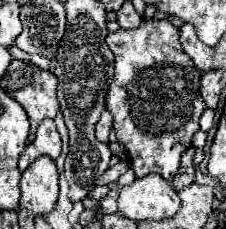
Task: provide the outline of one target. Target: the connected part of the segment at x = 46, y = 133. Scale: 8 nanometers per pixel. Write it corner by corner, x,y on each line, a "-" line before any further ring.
45,119
39,125
39,129
35,133
35,141
31,145
27,145
19,157
19,169
25,171
41,155
49,155
51,159
57,159
61,155
61,137
55,129
53,119

